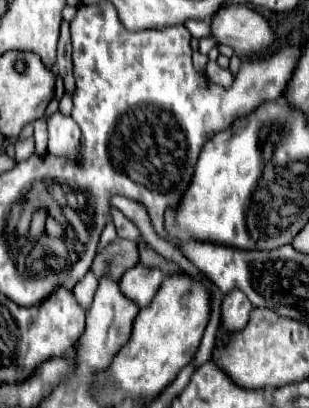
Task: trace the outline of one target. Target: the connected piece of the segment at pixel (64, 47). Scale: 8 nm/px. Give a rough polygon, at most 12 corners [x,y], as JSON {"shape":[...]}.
{"shape":[[64,21],[58,41],[58,73],[74,95],[70,27]]}

